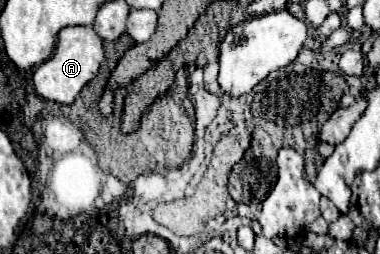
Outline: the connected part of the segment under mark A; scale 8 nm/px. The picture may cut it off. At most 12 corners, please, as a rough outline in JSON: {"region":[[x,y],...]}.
{"region":[[65,27],[33,71],[43,99],[71,105],[105,59],[93,27]]}

